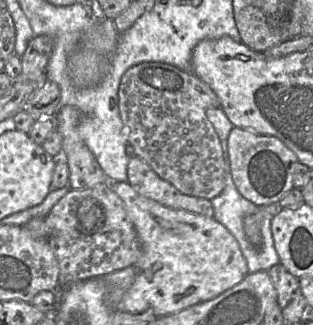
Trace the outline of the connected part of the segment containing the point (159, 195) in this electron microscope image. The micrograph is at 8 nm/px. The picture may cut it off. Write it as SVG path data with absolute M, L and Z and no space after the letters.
M137 156L129 158L127 177L127 182L143 197L166 207L213 217L211 200L181 193L169 182L160 178L145 161Z

